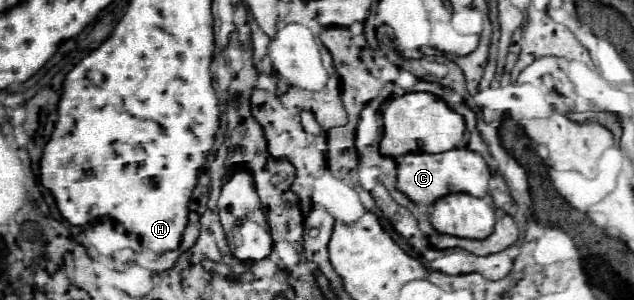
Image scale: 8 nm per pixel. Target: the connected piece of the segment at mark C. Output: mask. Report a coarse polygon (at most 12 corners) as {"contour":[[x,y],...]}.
{"contour":[[468,149],[406,153],[398,189],[432,205],[448,193],[484,197],[490,169]]}

